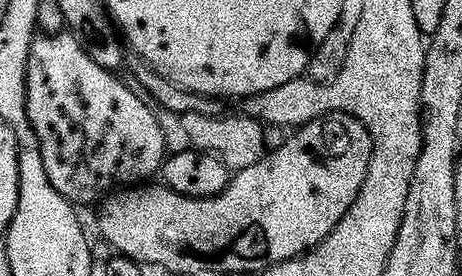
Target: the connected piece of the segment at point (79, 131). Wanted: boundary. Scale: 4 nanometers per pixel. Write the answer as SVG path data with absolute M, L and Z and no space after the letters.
M69 33L35 38L26 70L26 108L32 129L36 129L36 137L40 141L40 153L44 153L48 181L52 181L54 188L62 195L69 195L70 199L92 199L106 187L141 178L158 166L165 137L157 124L155 108L136 97L115 72L96 65L81 43Z

